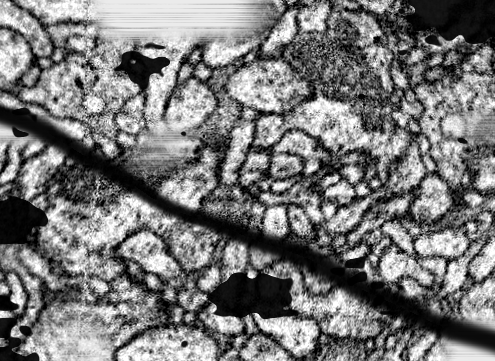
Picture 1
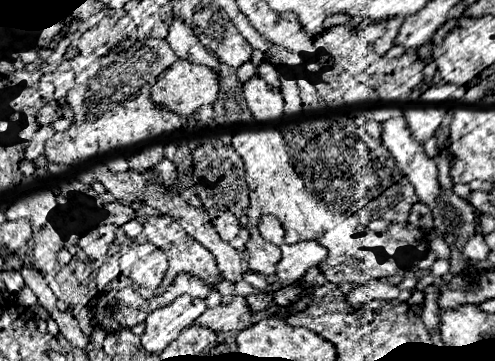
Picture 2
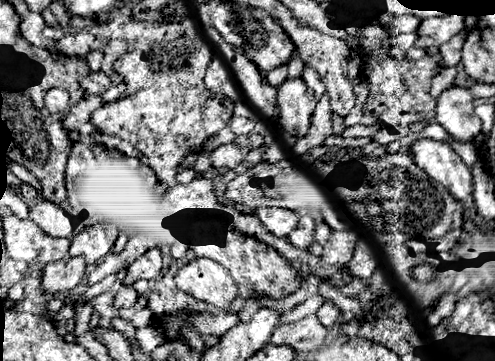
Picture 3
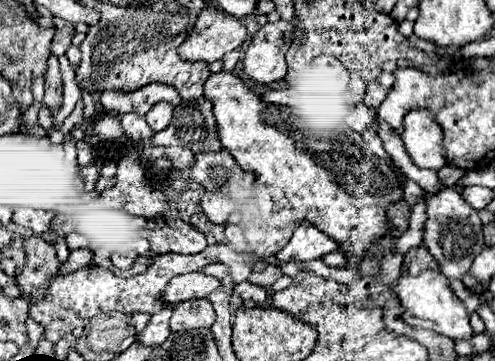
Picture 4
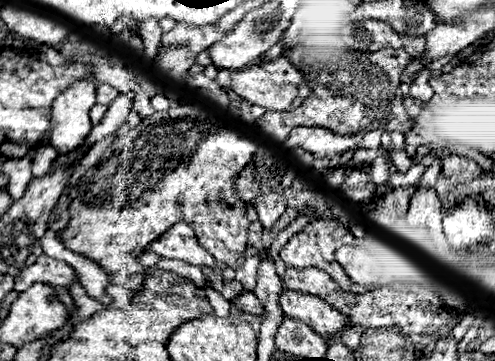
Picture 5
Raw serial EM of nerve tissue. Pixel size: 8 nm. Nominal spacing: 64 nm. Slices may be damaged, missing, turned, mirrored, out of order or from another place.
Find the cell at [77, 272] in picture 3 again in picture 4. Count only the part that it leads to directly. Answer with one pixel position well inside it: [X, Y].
[40, 221]

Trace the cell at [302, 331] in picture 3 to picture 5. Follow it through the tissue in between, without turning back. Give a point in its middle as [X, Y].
[248, 301]

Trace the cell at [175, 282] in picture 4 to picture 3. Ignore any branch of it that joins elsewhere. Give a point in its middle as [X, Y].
[236, 346]

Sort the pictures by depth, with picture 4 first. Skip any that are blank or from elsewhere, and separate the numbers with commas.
4, 5, 1, 2, 3

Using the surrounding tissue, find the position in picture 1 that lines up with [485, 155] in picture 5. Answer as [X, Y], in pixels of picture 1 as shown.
[466, 184]

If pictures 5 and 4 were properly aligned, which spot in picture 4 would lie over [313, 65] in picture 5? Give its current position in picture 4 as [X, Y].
[174, 21]

